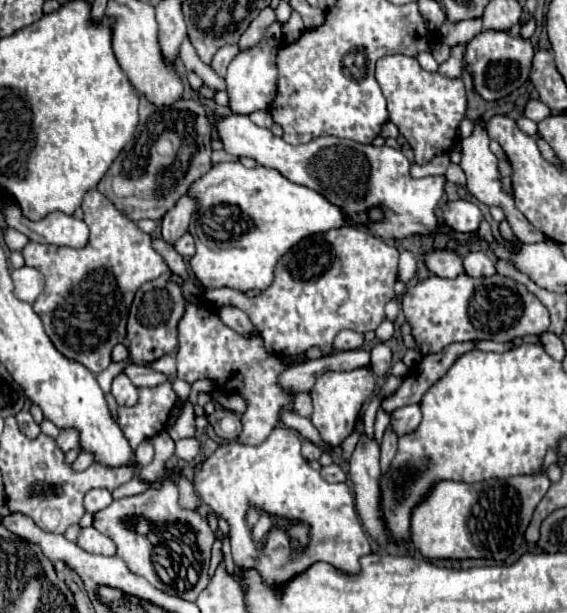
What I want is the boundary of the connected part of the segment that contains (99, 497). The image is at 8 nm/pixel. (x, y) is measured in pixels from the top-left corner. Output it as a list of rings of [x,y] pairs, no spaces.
[[[89,490],[85,494],[83,506],[85,506],[87,512],[93,514],[93,512],[99,512],[99,510],[107,508],[111,502],[113,502],[113,498],[111,498],[111,492],[109,490]]]

